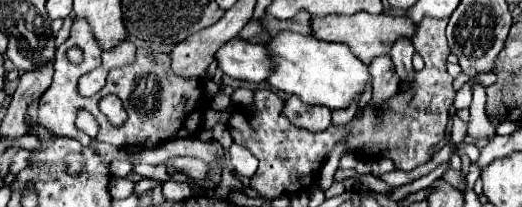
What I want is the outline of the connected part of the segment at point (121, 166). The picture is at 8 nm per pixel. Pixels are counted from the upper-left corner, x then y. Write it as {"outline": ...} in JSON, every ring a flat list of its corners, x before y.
{"outline":[[114,160,110,165,110,173,113,176,125,177,129,172,132,171,134,164,129,161,118,161]]}

